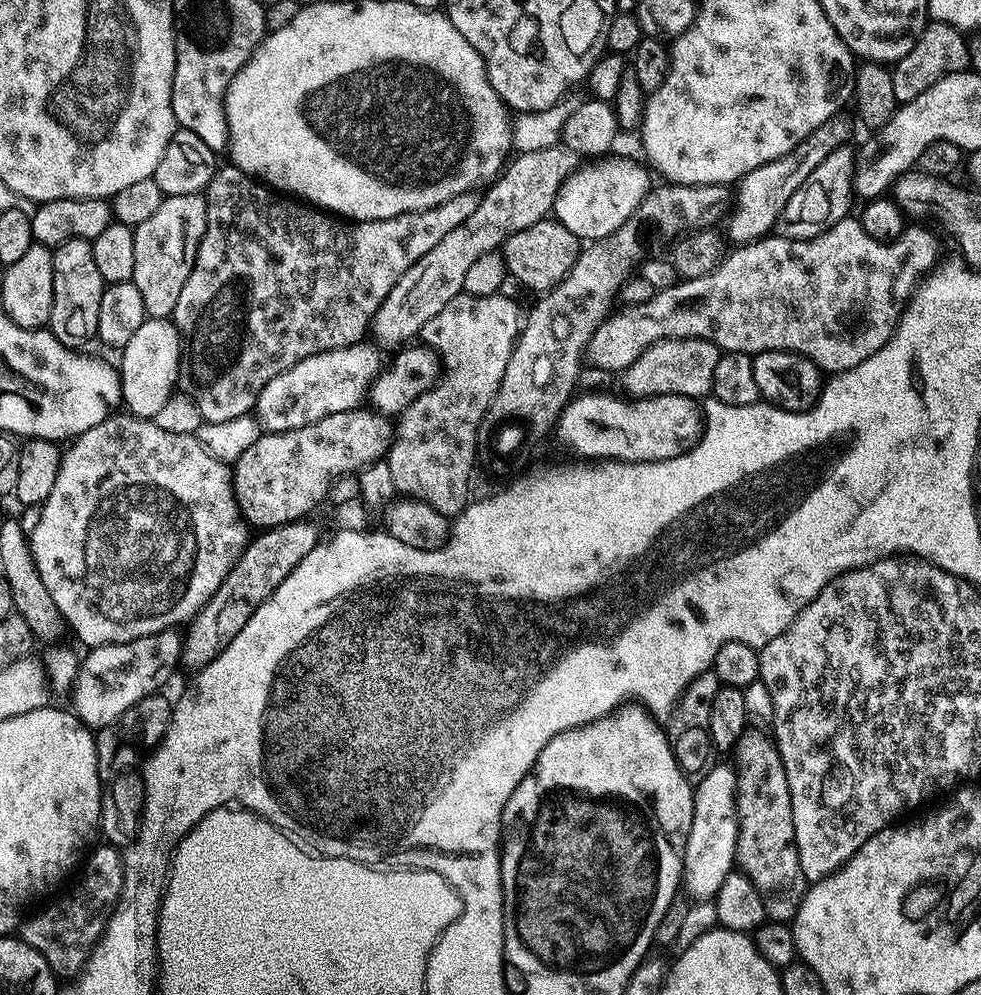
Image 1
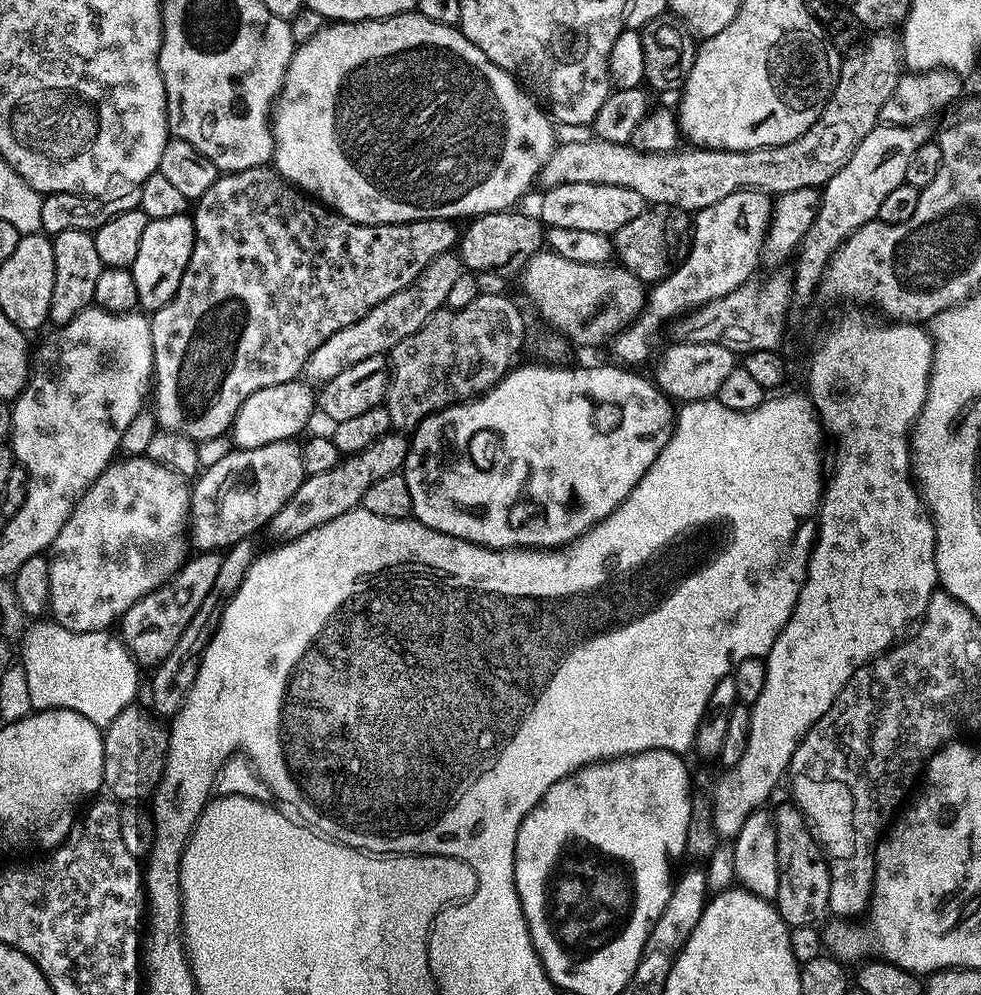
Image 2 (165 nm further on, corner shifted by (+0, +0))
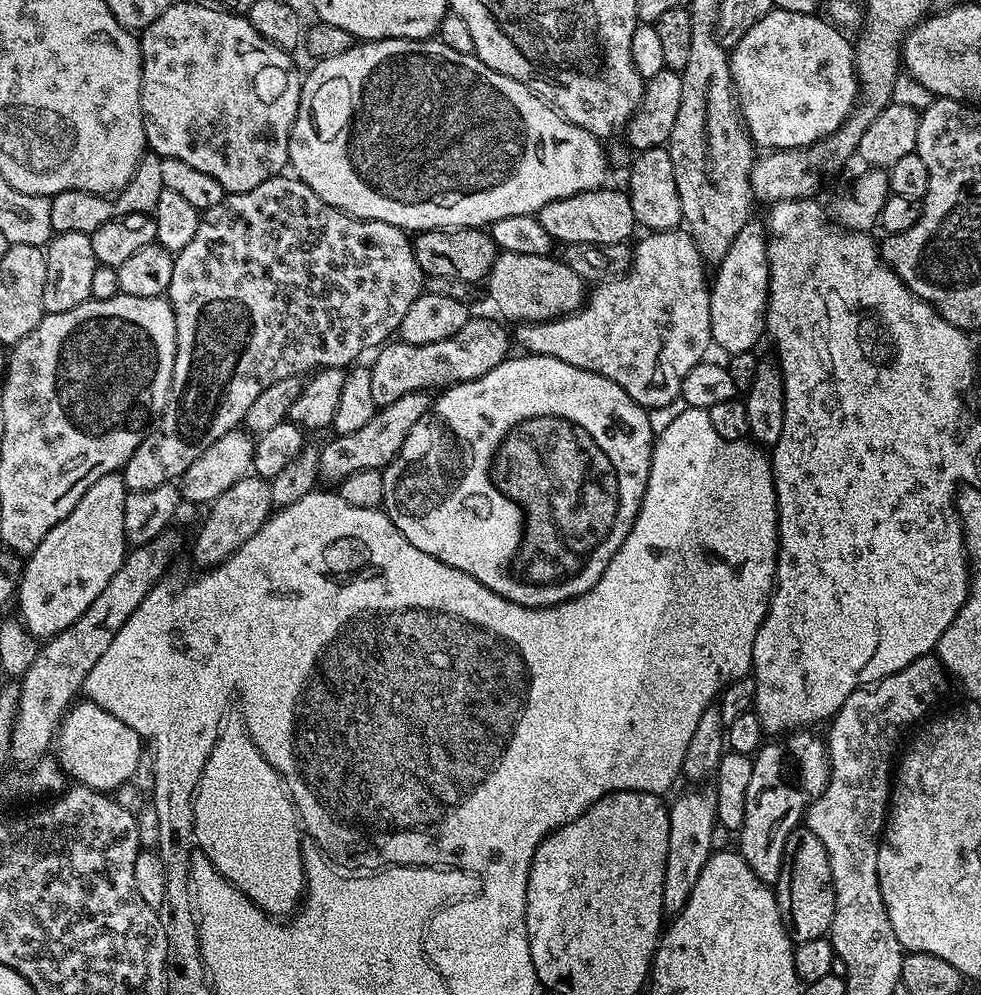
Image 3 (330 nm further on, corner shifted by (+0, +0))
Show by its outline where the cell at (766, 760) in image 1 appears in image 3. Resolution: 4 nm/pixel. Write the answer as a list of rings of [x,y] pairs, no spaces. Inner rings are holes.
[[[798,827],[792,831],[790,838],[786,838],[782,874],[774,886],[774,891],[780,907],[780,917],[792,941],[801,937],[799,934],[803,928],[808,934],[815,933],[817,937],[829,935],[831,920],[836,913],[836,891],[830,870],[830,858],[818,834],[811,832],[808,827]],[[816,924],[820,925],[816,928]]]

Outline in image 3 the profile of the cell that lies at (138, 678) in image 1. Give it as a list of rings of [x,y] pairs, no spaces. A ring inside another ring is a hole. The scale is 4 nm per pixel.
[[[247,474],[240,481],[234,482],[217,500],[208,504],[206,511],[208,511],[208,517],[205,518],[204,525],[196,536],[196,545],[192,548],[192,554],[201,564],[201,569],[211,570],[217,564],[223,564],[225,560],[231,558],[232,553],[237,552],[243,544],[250,542],[250,538],[258,534],[258,530],[272,515],[274,509],[270,498],[270,483],[267,479],[261,479],[255,474]]]

